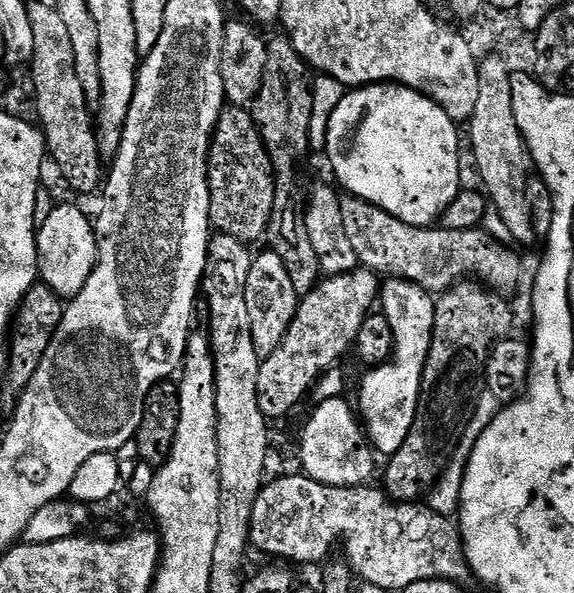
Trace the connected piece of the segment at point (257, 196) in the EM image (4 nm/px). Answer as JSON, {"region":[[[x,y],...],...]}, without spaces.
{"region":[[[227,105],[219,114],[207,154],[207,180],[212,228],[218,234],[237,237],[237,241],[248,245],[254,244],[254,239],[262,240],[273,213],[275,170],[246,106]]]}

